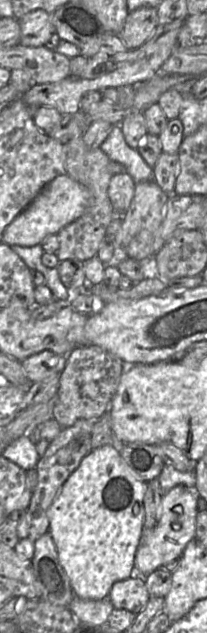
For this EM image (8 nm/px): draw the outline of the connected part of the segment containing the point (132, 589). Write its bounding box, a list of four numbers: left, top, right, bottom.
[107,576,150,614]

